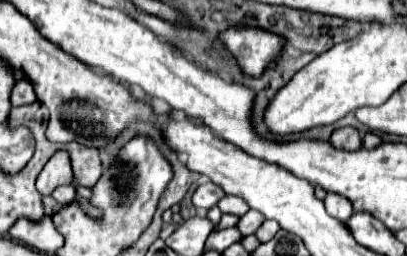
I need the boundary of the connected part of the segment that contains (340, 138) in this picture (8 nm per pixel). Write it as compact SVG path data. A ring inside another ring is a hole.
M353 127L335 129L329 141L333 143L333 147L345 149L345 151L357 151L357 149L363 147L363 139L359 137L359 131L353 129Z

